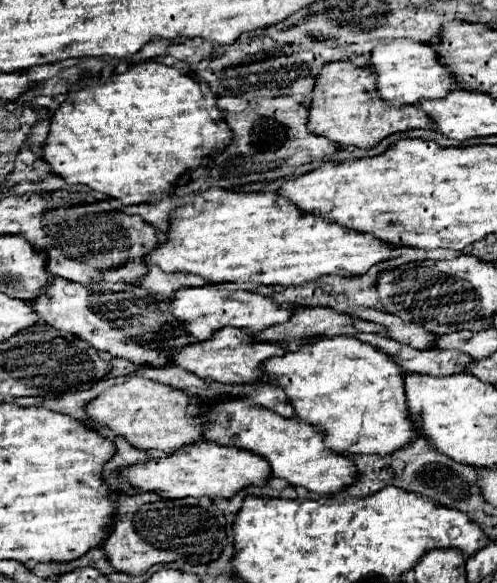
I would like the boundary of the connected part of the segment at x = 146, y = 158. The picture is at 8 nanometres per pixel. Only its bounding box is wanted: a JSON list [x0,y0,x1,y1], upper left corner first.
[43,60,231,204]

